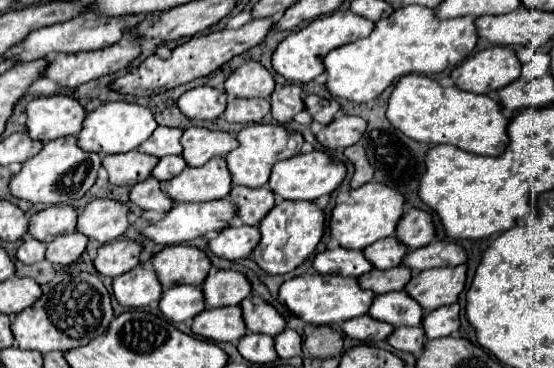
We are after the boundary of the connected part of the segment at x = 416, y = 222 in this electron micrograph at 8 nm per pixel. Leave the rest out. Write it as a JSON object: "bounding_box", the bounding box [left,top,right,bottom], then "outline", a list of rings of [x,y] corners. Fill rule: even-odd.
{"bounding_box":[395,208,437,250],"outline":[[[419,208],[407,210],[405,216],[399,220],[397,232],[395,232],[395,236],[405,246],[409,246],[409,250],[427,246],[429,242],[433,242],[435,234],[437,232],[435,232],[435,224],[433,224],[431,212],[425,212],[425,210],[419,210]]]}

